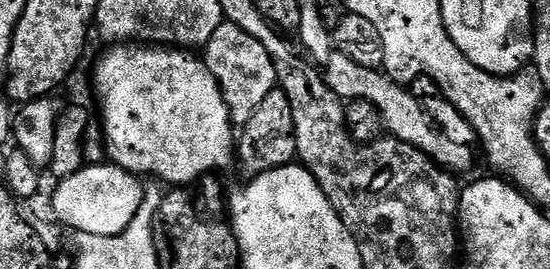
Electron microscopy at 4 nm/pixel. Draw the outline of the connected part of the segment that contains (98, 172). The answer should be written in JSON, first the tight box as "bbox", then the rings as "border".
{"bbox":[52,164,146,236],"border":[[[113,164],[85,165],[72,176],[61,179],[56,184],[58,186],[52,196],[52,212],[60,223],[75,233],[94,236],[122,234],[128,224],[135,218],[140,204],[143,203],[143,196],[146,190],[144,186],[141,186],[140,182],[141,179],[137,175],[128,173],[127,170]]]}

